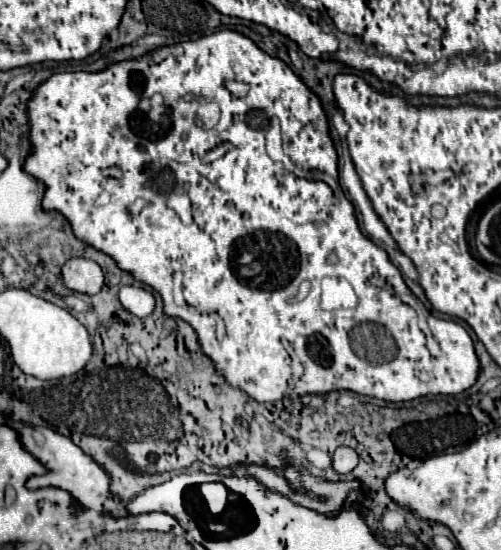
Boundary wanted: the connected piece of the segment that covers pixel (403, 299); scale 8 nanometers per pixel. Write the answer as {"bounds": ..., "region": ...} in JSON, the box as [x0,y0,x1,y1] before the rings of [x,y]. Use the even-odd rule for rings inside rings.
{"bounds":[24,30,480,403],"region":[[[218,30],[214,34],[208,36],[200,36],[196,40],[188,40],[188,42],[180,42],[168,48],[160,48],[164,50],[164,60],[158,64],[152,64],[148,54],[140,56],[140,58],[132,58],[132,60],[122,60],[116,62],[100,72],[56,72],[52,74],[48,80],[44,80],[36,90],[34,96],[28,100],[28,138],[32,144],[30,156],[24,164],[24,170],[28,174],[32,174],[34,178],[38,178],[40,182],[46,184],[46,192],[44,192],[44,200],[42,200],[42,208],[44,210],[56,210],[60,212],[72,226],[74,236],[86,244],[90,244],[92,248],[108,254],[110,258],[116,260],[118,268],[132,274],[134,280],[150,286],[152,290],[156,290],[162,296],[164,302],[164,314],[170,318],[180,318],[186,324],[190,324],[196,334],[198,334],[198,342],[202,352],[214,362],[214,368],[220,376],[224,376],[224,380],[232,386],[238,388],[242,392],[246,392],[250,398],[254,398],[260,403],[275,403],[282,400],[284,396],[304,396],[304,394],[328,394],[332,390],[352,390],[356,394],[364,394],[364,396],[372,396],[378,400],[386,400],[386,402],[406,402],[406,400],[414,400],[426,394],[460,394],[464,390],[468,390],[470,386],[476,384],[478,374],[480,374],[480,362],[474,350],[474,342],[470,338],[470,334],[466,332],[464,326],[460,326],[454,320],[438,320],[434,318],[426,306],[412,296],[410,288],[404,284],[400,270],[390,262],[388,254],[384,248],[376,246],[370,238],[366,238],[358,226],[356,214],[354,214],[354,206],[348,198],[340,198],[332,192],[332,188],[320,180],[322,174],[328,174],[332,178],[338,178],[338,154],[334,150],[334,142],[330,138],[330,128],[328,128],[328,116],[324,112],[322,100],[302,82],[302,78],[298,74],[294,74],[294,70],[282,62],[280,58],[274,58],[270,54],[266,54],[264,50],[260,50],[248,36],[234,32],[234,30]],[[224,78],[236,78],[242,80],[246,84],[250,84],[250,90],[244,98],[236,98],[228,92],[228,88],[224,86]],[[152,94],[160,94],[164,98],[164,106],[168,108],[168,120],[170,126],[168,130],[158,130],[158,134],[154,134],[152,124],[136,124],[134,128],[134,118],[132,114],[136,112],[138,104],[142,98],[148,98]],[[202,102],[220,102],[220,120],[212,130],[204,130],[198,128],[194,118],[196,118],[196,110],[200,108]],[[270,118],[278,118],[280,128],[282,128],[282,140],[284,140],[284,154],[292,160],[294,168],[286,168],[282,162],[272,162],[266,154],[264,148],[264,132],[270,124]],[[226,146],[226,154],[218,154],[216,158],[212,158],[212,154],[218,152],[218,148]],[[176,188],[184,188],[190,194],[192,206],[194,206],[194,222],[190,226],[184,226],[180,222],[180,218],[176,216],[176,212],[166,206],[166,196],[176,190]],[[134,200],[144,200],[144,208],[136,214],[130,212],[130,204]],[[236,262],[242,264],[252,264],[252,262],[260,262],[262,272],[254,278],[240,278],[238,276],[238,266],[234,266]],[[324,276],[342,276],[346,278],[352,288],[358,294],[358,306],[350,312],[322,312],[320,310],[320,280]],[[370,276],[378,276],[382,280],[386,280],[384,286],[374,286],[370,284]],[[308,282],[308,292],[300,298],[300,288],[302,284]],[[290,352],[294,352],[298,356],[298,360],[304,366],[304,374],[300,376],[300,380],[296,380],[294,386],[290,386],[292,382],[292,356]]]}

